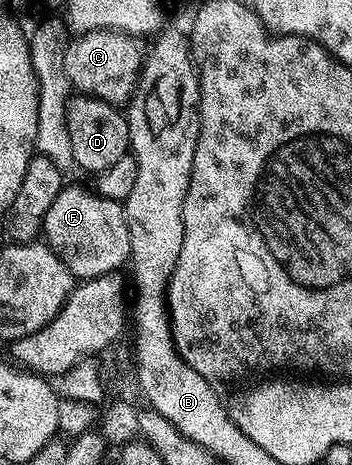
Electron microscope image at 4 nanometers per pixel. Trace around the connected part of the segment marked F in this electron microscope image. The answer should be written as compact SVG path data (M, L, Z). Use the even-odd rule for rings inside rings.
M65 184L64 189L50 203L50 211L44 216L43 240L66 263L74 277L87 279L114 273L129 264L130 231L126 223L123 204L91 188Z

